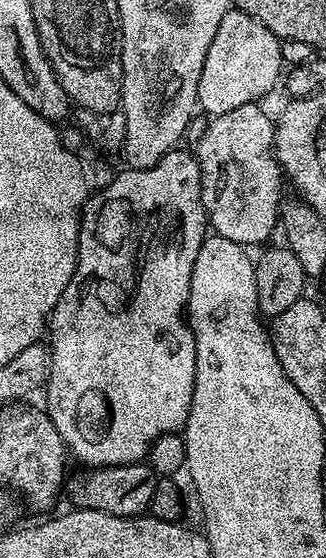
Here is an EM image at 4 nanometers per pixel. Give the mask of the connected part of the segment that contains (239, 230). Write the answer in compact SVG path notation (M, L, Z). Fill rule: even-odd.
M249 102L232 112L211 117L210 127L203 132L196 149L209 229L217 237L247 248L271 241L270 233L280 226L280 207L284 201L284 175L274 155L276 122L260 107L258 102Z

